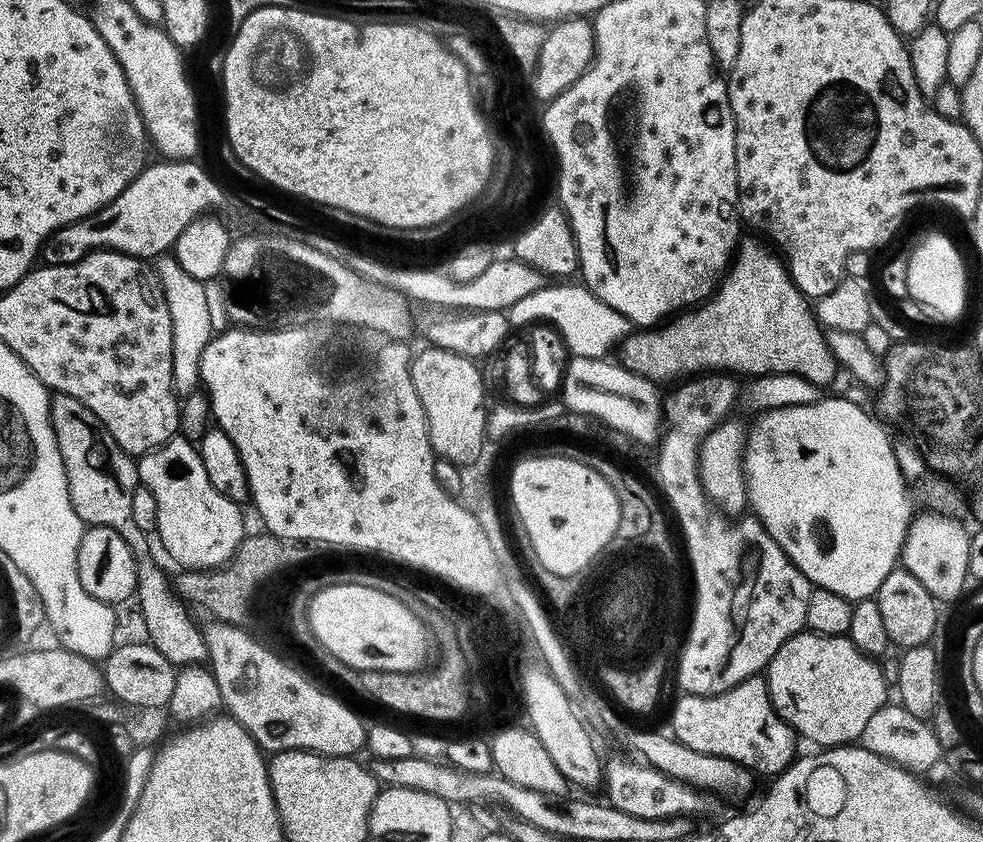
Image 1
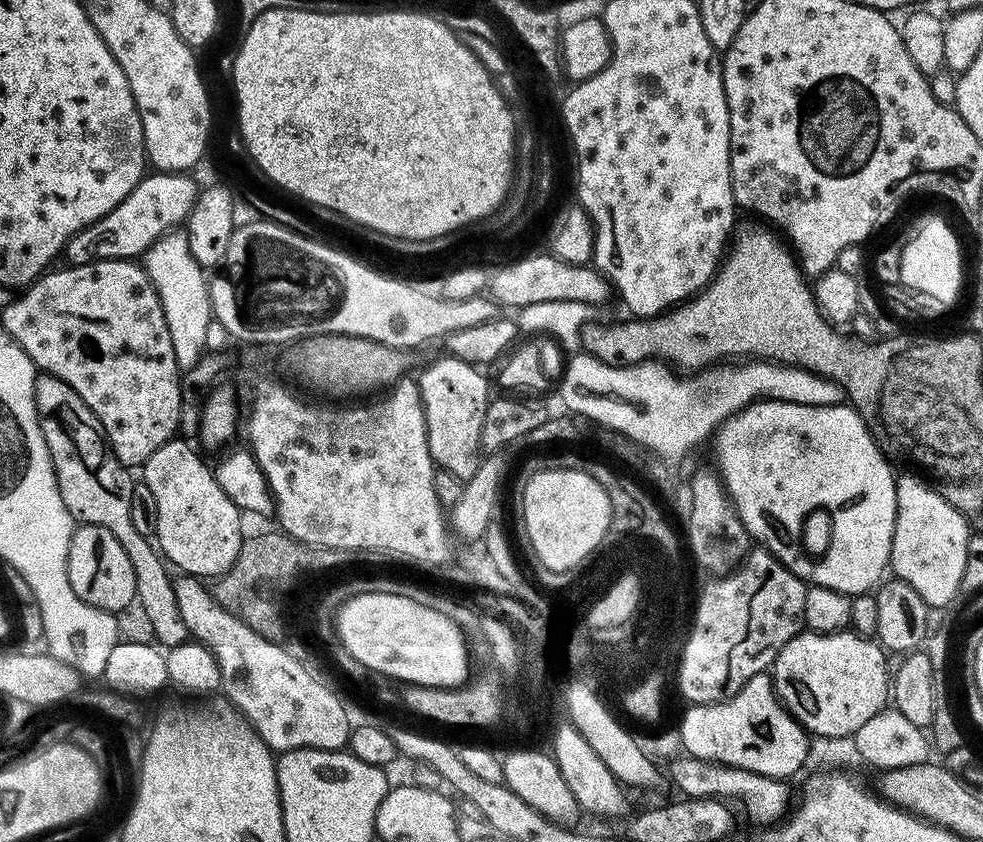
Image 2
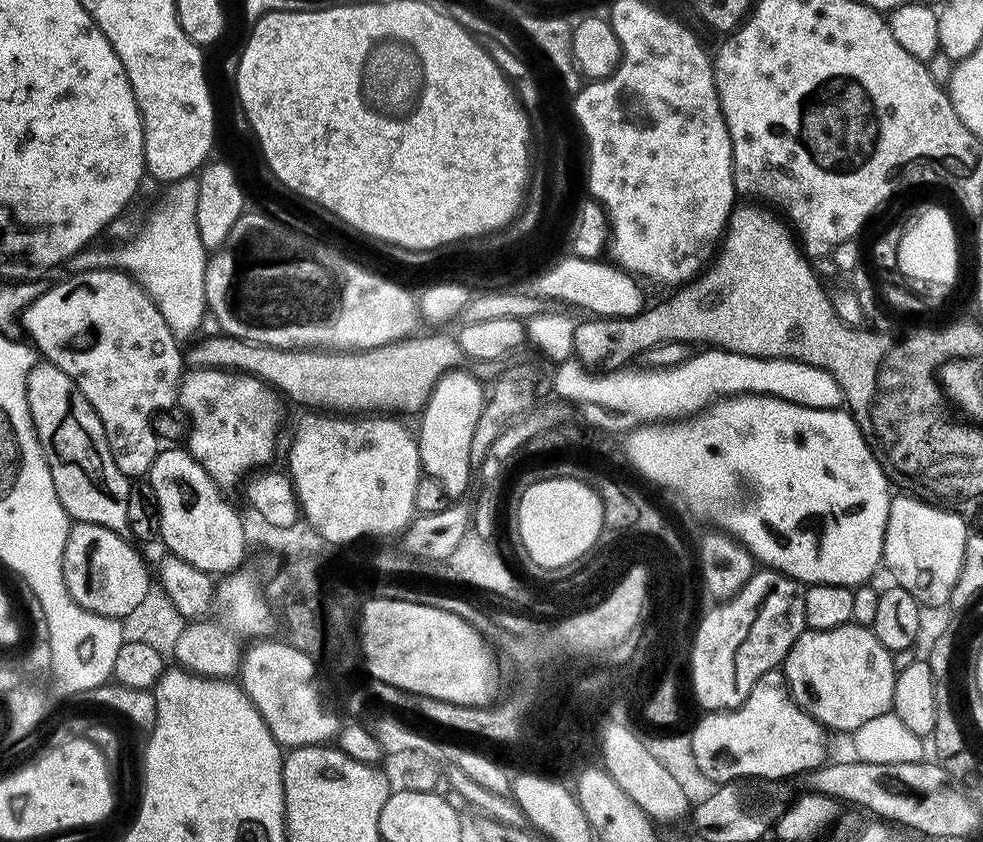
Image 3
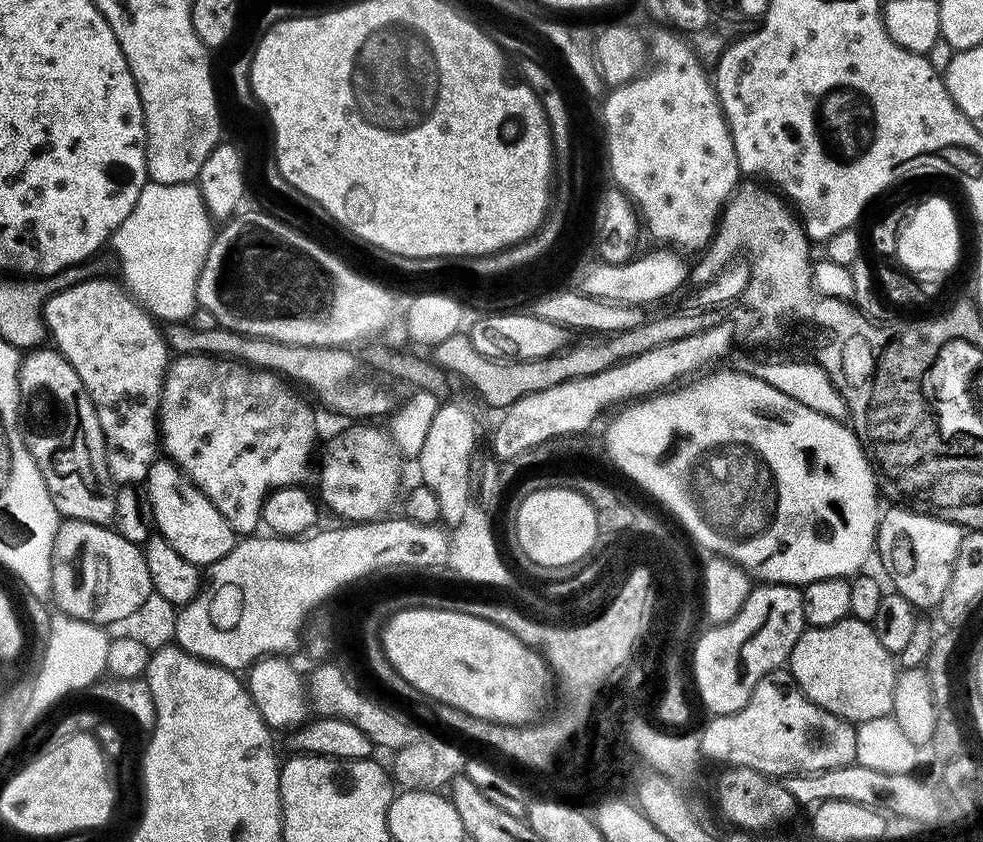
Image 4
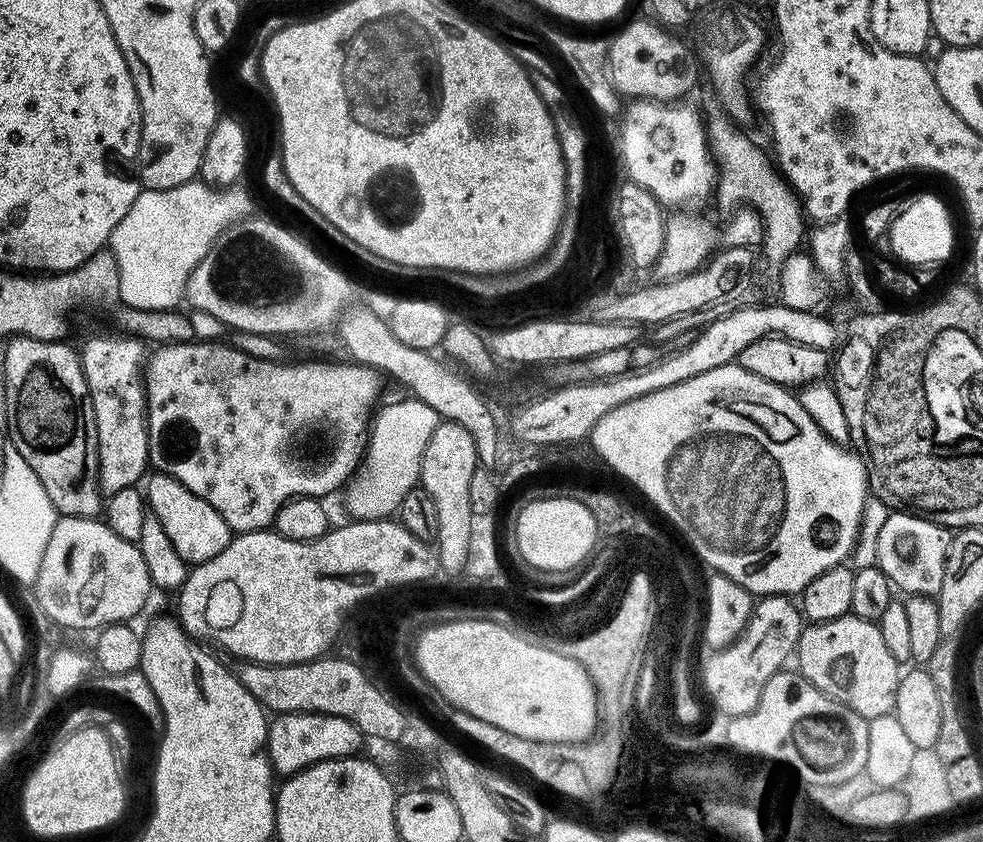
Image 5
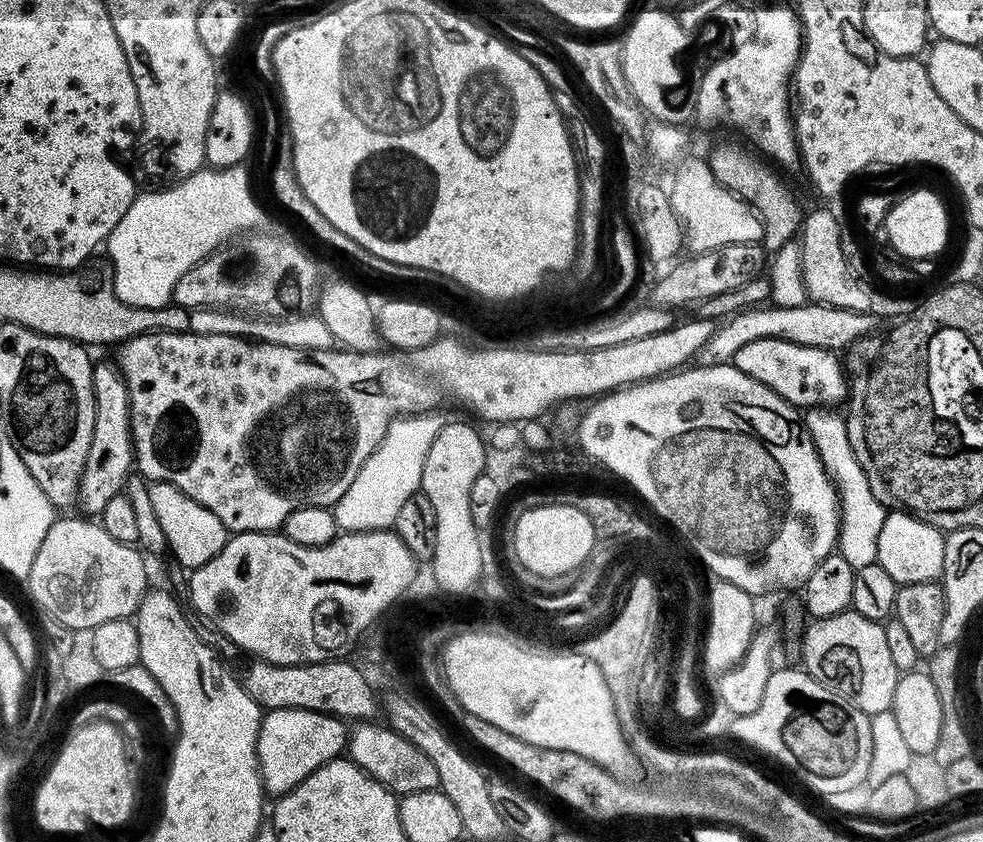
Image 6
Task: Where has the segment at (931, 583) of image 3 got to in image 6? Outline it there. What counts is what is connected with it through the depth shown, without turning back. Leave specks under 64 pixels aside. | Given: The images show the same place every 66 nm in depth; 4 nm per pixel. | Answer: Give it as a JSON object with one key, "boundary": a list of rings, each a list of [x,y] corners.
{"boundary":[[[894,510],[887,513],[879,532],[877,563],[898,586],[935,581],[941,577],[945,562],[945,535],[941,529],[917,519],[911,513]]]}

